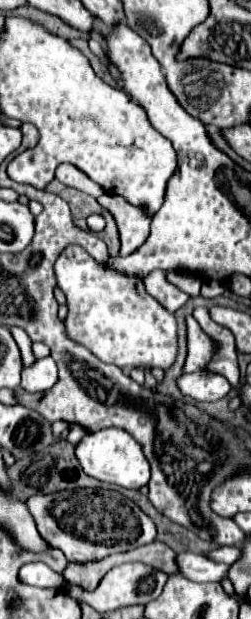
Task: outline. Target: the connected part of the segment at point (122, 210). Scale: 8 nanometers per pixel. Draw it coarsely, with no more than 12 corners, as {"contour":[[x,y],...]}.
{"contour":[[123,197],[97,199],[119,230],[119,255],[133,253],[150,234],[152,216]]}

